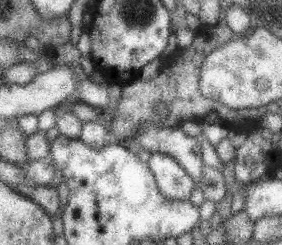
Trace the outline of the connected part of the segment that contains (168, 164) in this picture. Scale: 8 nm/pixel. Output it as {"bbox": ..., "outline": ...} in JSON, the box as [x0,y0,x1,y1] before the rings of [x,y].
{"bbox":[147,153,195,201],"outline":[[[152,153],[147,165],[166,201],[189,201],[195,182],[174,158],[167,154]]]}

